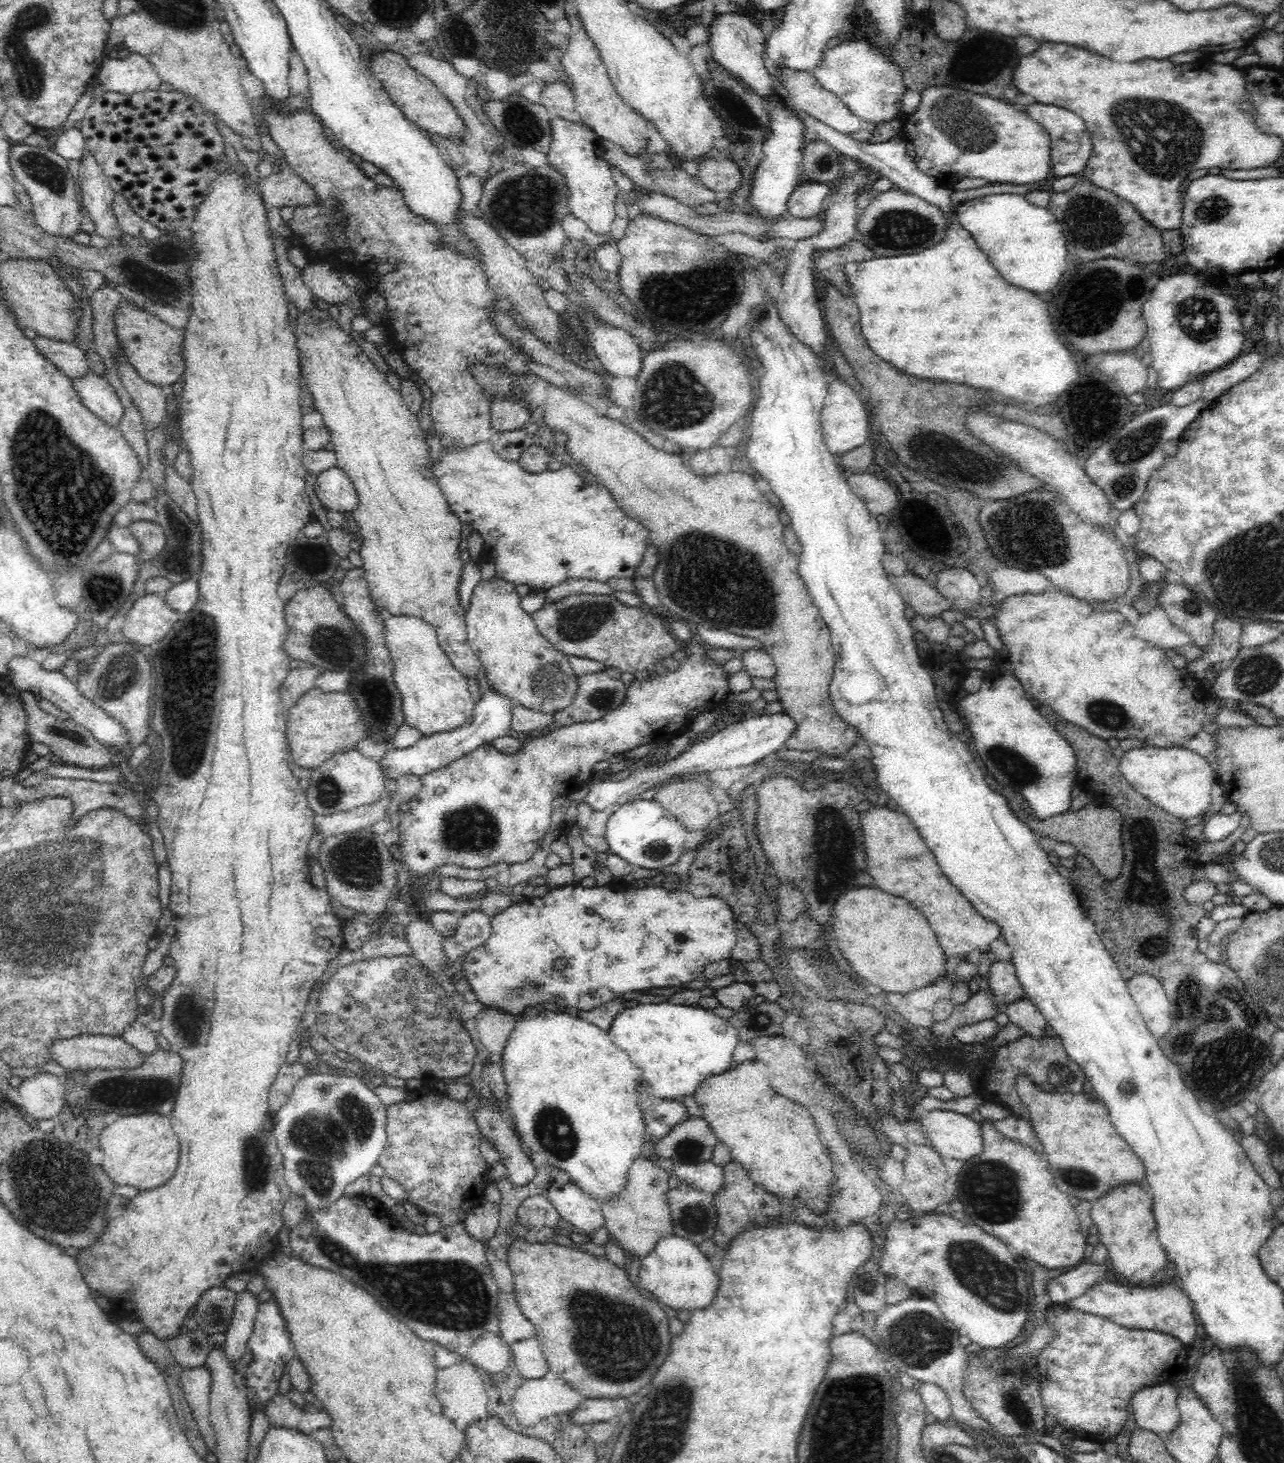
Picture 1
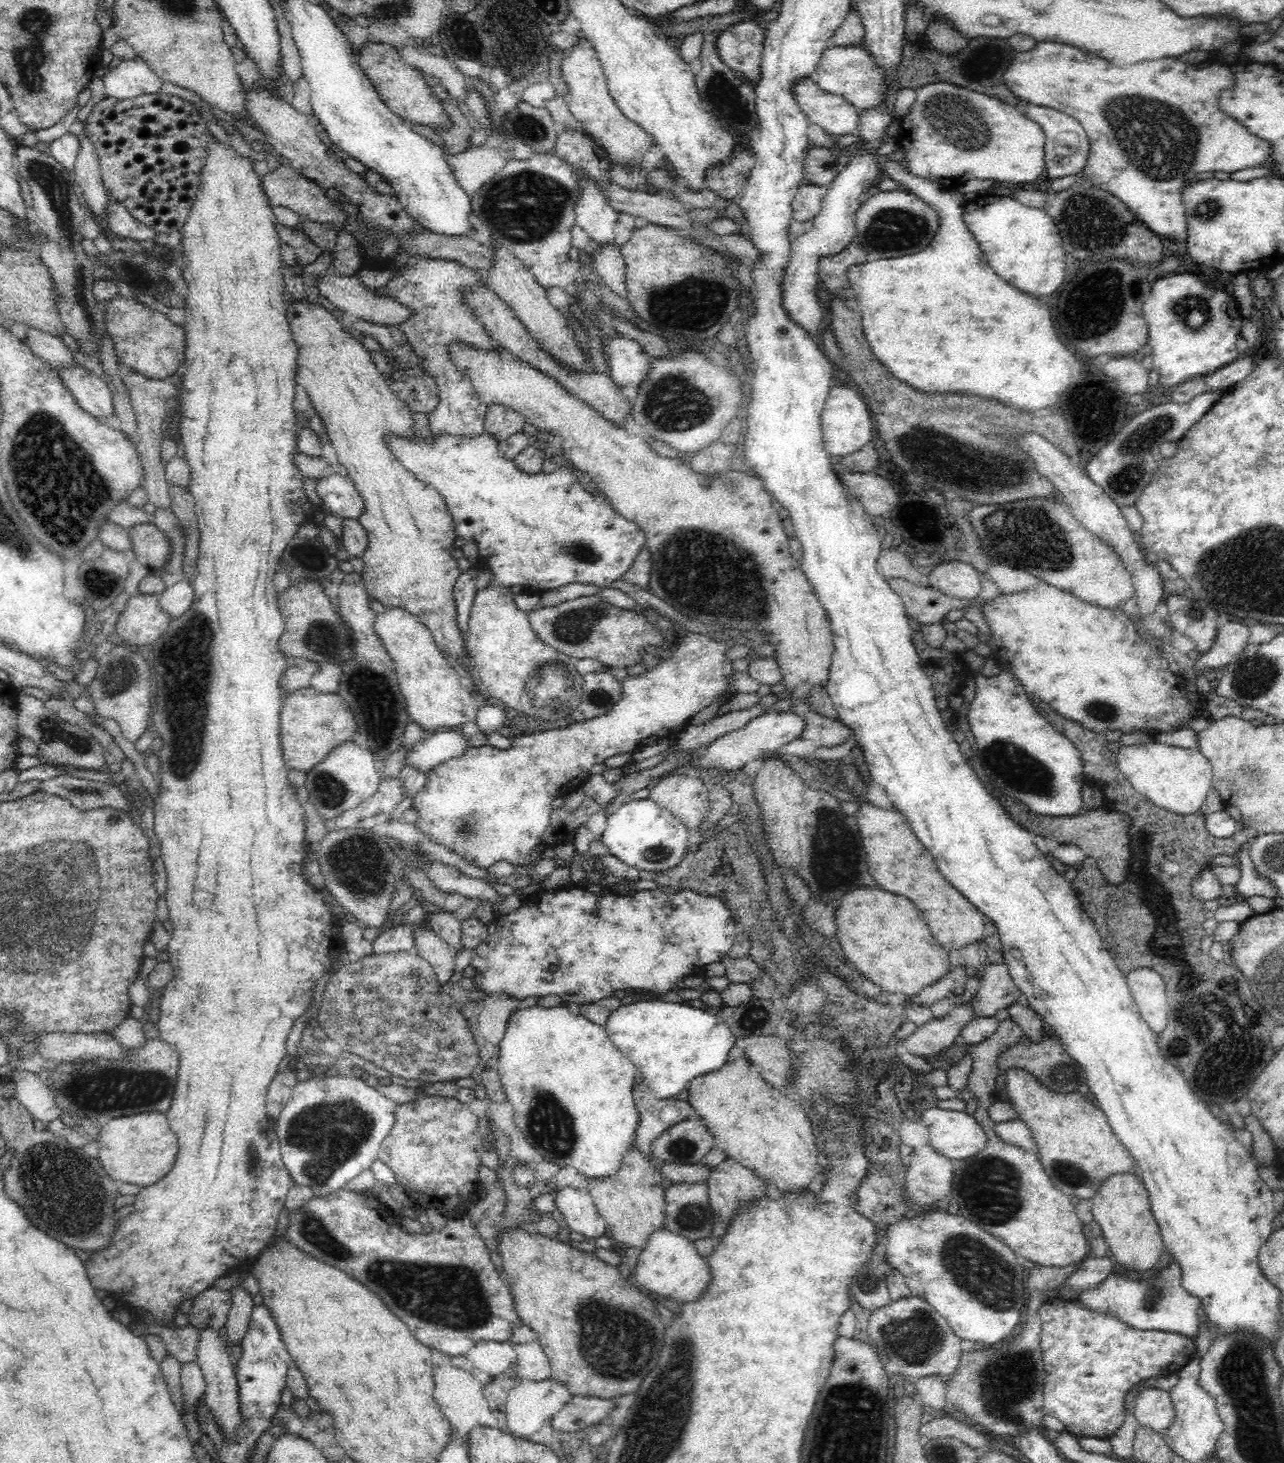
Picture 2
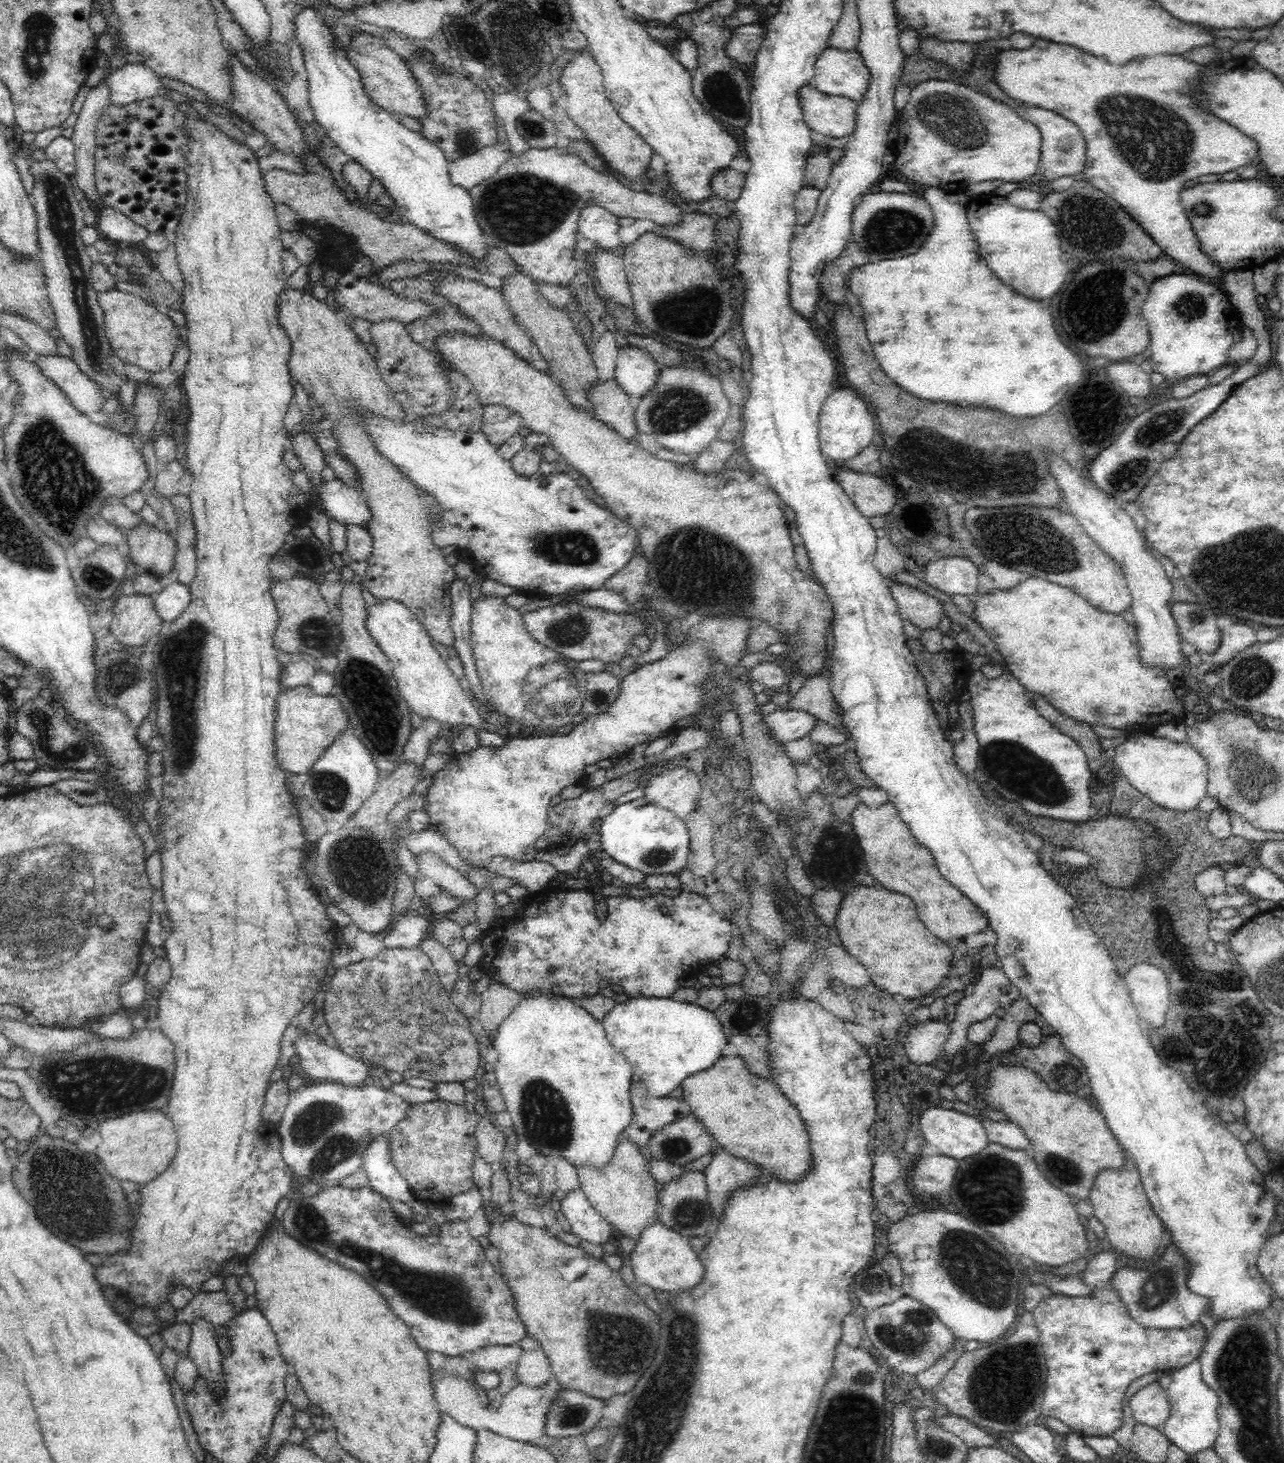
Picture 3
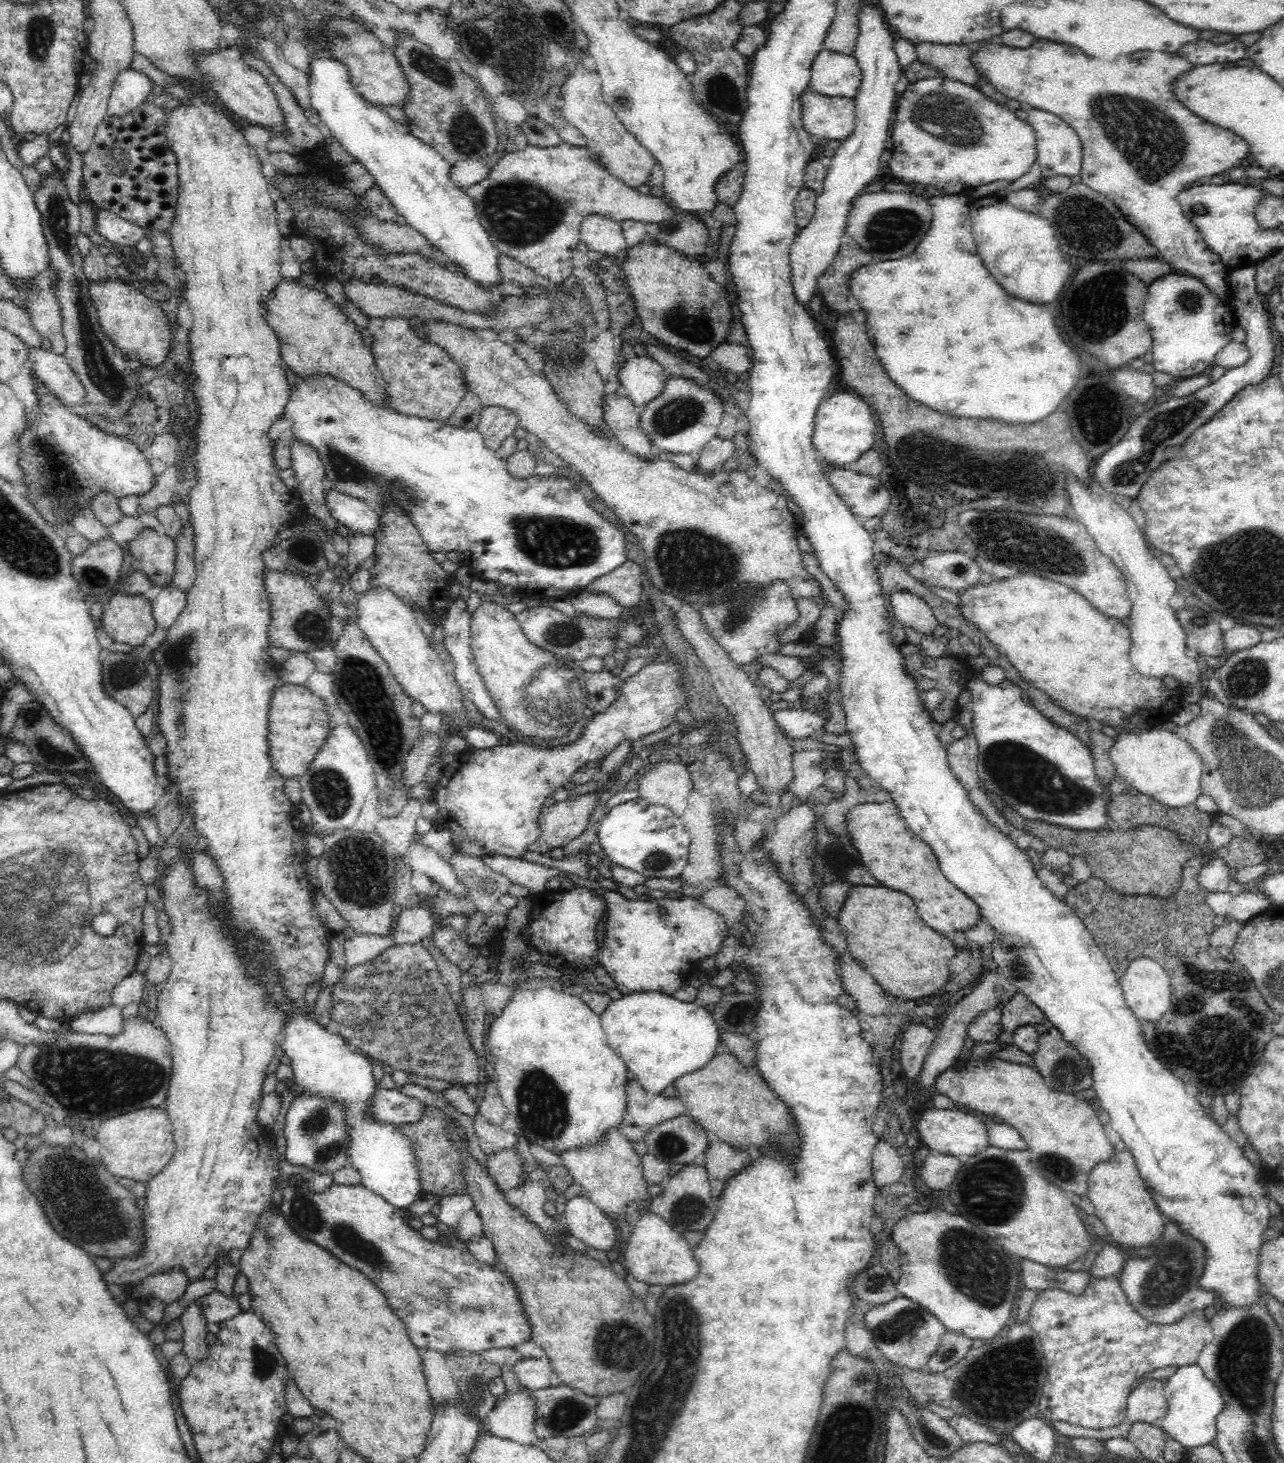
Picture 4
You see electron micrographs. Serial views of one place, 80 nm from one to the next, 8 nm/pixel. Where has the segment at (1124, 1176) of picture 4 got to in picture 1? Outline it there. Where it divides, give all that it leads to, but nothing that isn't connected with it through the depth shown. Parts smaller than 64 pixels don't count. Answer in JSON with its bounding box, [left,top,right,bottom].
[1091,1185,1167,1285]

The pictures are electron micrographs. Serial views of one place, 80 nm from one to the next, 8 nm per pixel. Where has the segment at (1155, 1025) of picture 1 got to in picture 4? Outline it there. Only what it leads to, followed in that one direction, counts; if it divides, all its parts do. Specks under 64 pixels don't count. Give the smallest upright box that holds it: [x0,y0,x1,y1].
[1119,958,1170,1022]

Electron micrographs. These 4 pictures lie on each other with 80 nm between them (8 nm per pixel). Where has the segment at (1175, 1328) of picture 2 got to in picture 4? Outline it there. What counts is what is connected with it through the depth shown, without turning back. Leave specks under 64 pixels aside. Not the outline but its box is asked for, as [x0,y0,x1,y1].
[1118,1220,1214,1325]

